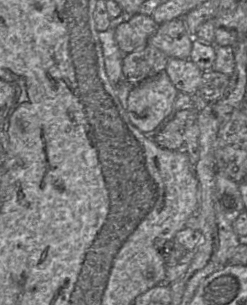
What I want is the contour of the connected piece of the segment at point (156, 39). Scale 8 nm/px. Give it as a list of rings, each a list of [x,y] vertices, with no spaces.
[[[175,18],[159,25],[147,45],[165,53],[169,58],[189,59],[193,37],[187,32],[184,18]]]

